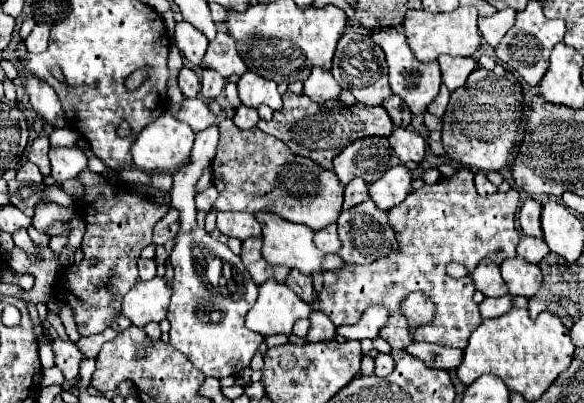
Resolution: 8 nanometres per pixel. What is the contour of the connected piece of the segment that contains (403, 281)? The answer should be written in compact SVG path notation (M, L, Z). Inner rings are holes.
M462 166L458 168L458 172L452 178L442 178L440 182L436 182L432 186L422 186L420 190L410 192L404 202L390 208L390 212L388 212L390 218L398 218L398 252L392 252L386 258L374 260L372 264L364 264L364 266L362 264L346 264L344 268L324 272L324 290L318 296L320 298L318 310L324 312L336 326L342 326L342 324L356 324L360 320L362 312L366 310L366 304L378 302L392 310L392 318L380 330L380 338L384 338L394 350L404 350L406 346L410 346L414 342L434 342L434 344L454 346L454 348L464 350L472 330L482 322L478 304L472 298L474 286L472 286L470 274L482 258L492 258L497 265L500 265L502 260L516 256L516 246L520 240L520 234L514 224L518 202L520 202L520 196L516 190L496 192L486 198L480 196L474 188L474 174ZM450 262L458 262L458 264L466 266L468 276L450 278L446 274L446 266ZM410 292L424 292L426 296L430 296L430 300L436 306L434 320L418 326L414 334L410 332L408 320L404 320L404 314L400 312L400 304L404 302L404 298Z

